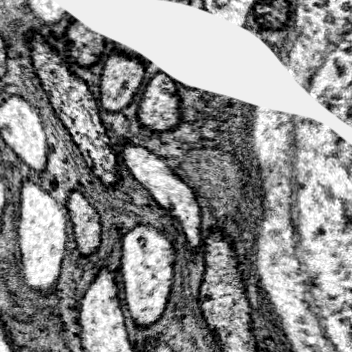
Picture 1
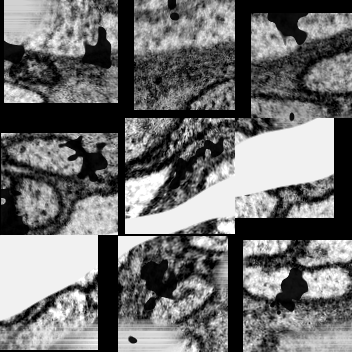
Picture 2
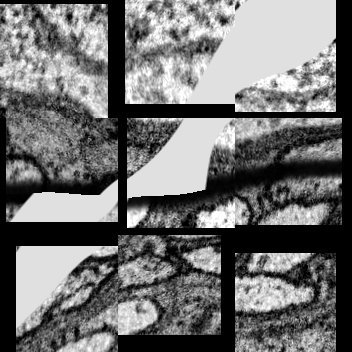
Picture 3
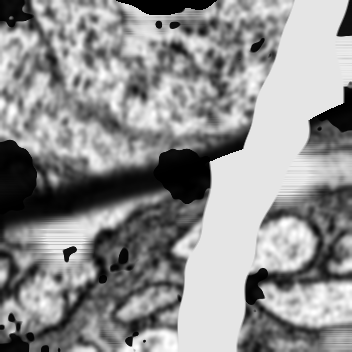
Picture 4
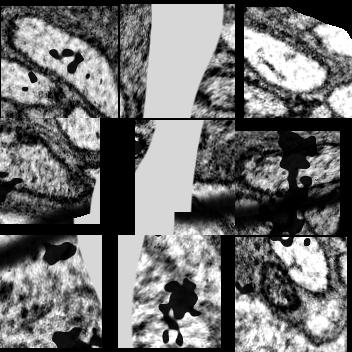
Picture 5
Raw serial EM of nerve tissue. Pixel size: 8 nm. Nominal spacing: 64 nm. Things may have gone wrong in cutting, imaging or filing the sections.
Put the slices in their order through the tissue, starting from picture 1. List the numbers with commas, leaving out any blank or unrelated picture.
1, 5, 4, 3, 2

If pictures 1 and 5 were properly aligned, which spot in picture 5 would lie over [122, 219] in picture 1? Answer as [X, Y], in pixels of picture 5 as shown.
[208, 130]

